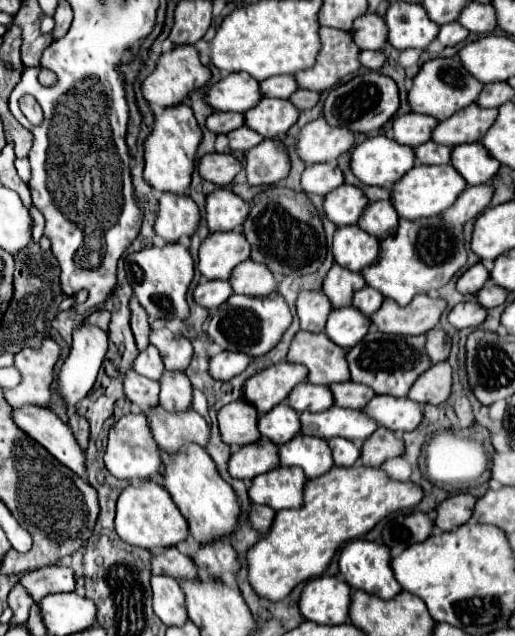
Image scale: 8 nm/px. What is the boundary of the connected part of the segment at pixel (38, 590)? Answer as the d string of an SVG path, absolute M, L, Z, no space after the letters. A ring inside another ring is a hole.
M52 565L52 567L42 567L36 571L24 573L20 583L28 589L32 599L38 603L38 601L42 601L42 597L46 597L50 593L74 591L76 577L74 577L72 567Z

